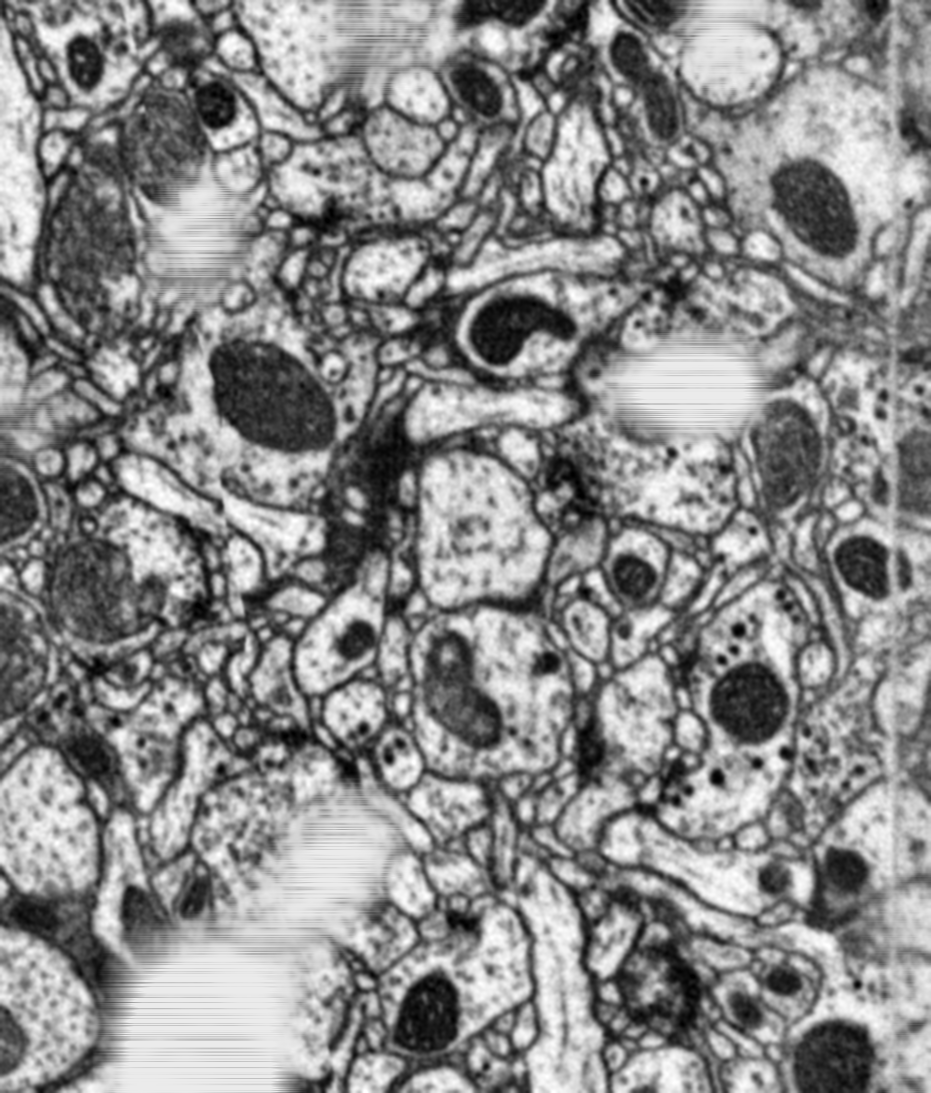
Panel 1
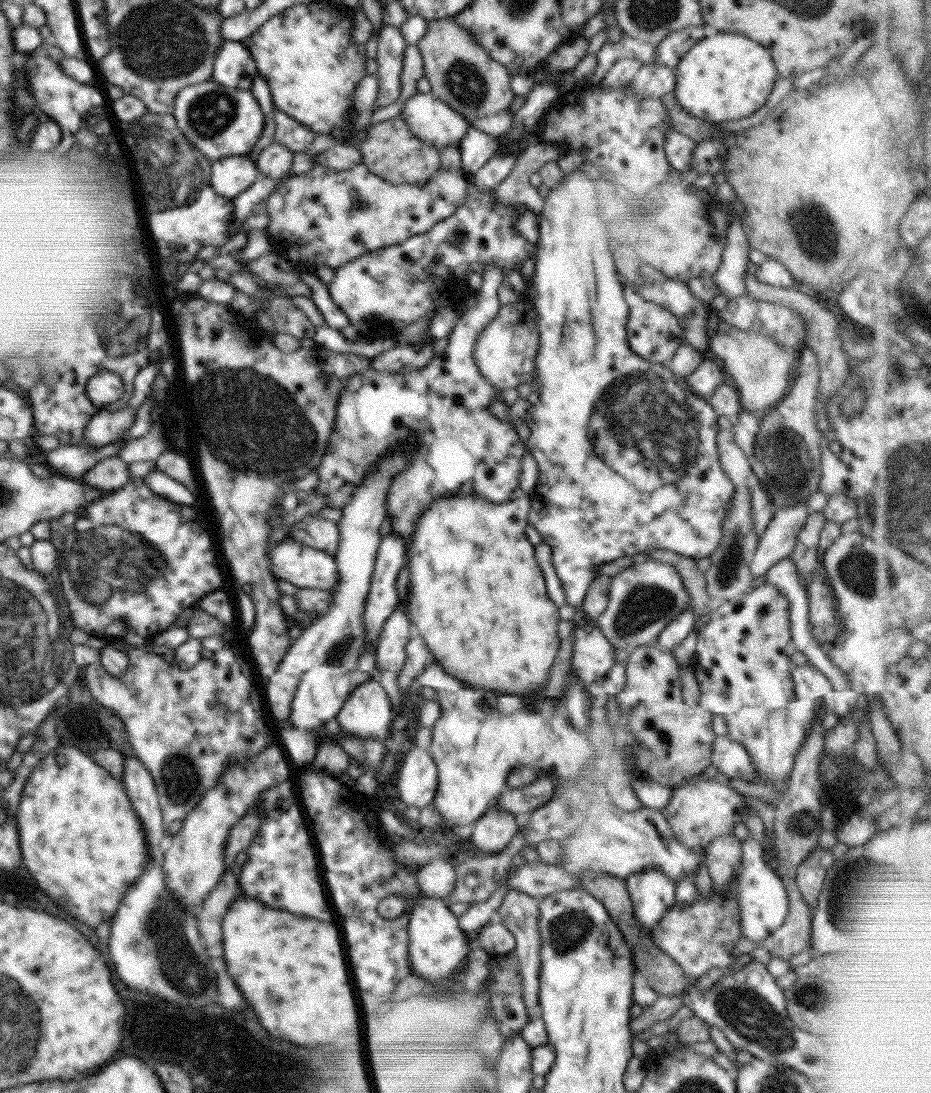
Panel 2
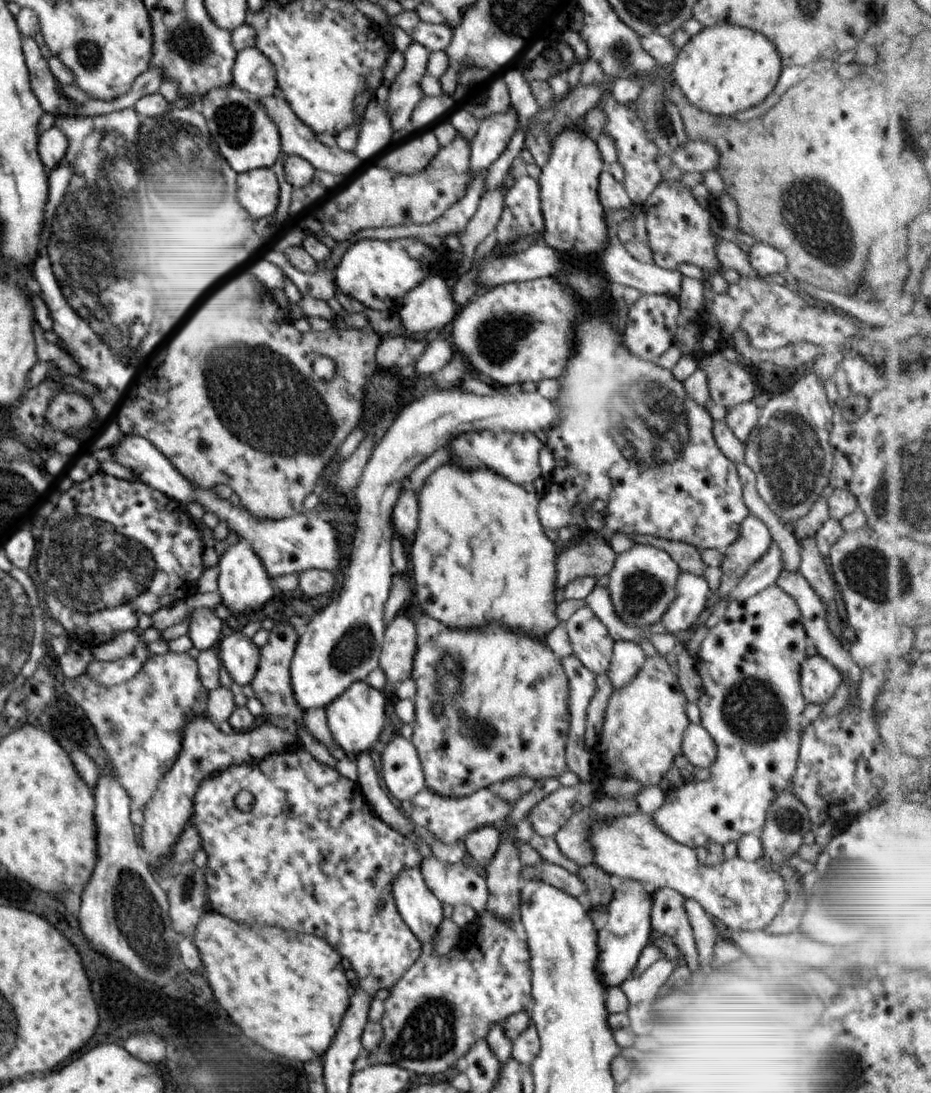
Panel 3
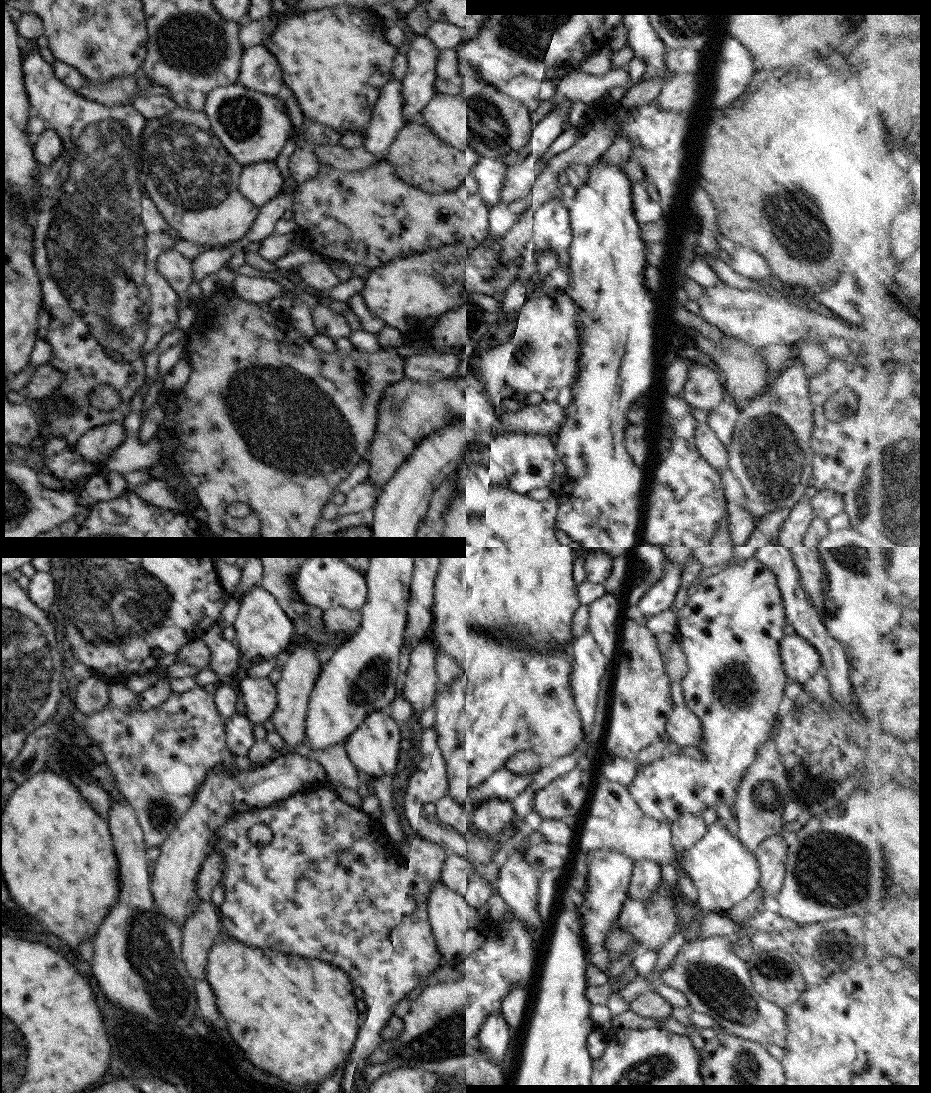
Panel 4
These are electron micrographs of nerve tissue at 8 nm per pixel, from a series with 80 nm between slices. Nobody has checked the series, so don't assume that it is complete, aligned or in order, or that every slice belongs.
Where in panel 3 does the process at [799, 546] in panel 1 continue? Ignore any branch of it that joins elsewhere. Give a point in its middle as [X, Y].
[813, 569]

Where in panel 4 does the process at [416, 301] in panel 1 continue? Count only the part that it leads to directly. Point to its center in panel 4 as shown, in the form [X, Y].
[460, 328]

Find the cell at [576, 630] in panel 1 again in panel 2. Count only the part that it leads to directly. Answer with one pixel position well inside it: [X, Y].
[593, 657]

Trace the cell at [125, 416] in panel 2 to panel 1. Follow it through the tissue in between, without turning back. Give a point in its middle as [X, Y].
[83, 458]

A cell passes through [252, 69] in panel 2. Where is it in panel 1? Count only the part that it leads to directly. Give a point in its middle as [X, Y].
[236, 49]

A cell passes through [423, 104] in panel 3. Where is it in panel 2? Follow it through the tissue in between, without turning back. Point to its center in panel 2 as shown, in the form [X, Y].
[431, 119]

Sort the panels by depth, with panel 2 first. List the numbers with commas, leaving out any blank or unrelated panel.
2, 4, 3, 1

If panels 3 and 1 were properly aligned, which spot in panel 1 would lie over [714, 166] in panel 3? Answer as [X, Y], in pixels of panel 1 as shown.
[717, 160]

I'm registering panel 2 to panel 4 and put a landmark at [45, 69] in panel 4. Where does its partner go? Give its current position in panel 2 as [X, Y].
[42, 59]

